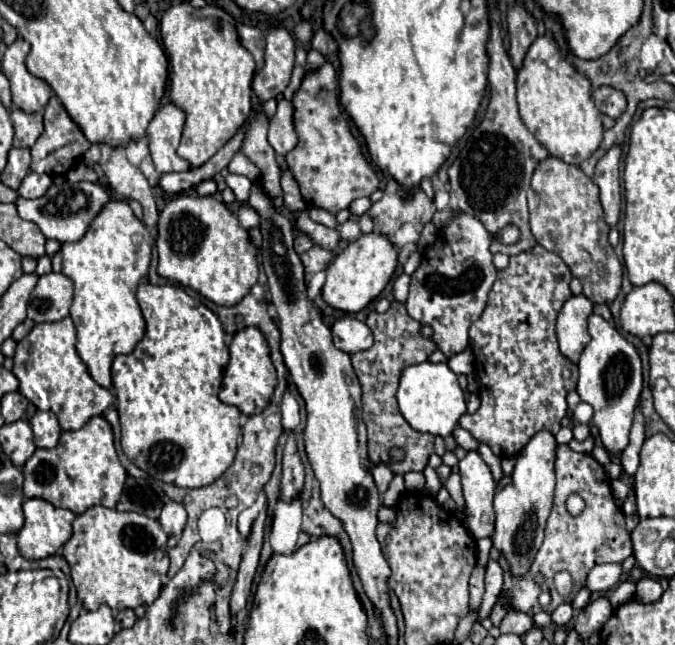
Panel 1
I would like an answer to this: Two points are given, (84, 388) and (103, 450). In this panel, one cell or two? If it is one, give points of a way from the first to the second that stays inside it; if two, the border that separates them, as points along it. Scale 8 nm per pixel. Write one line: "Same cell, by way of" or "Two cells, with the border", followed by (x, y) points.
Two cells, with the border (63, 431), (79, 430), (82, 426), (85, 426), (92, 418), (94, 418), (94, 416), (103, 415)

